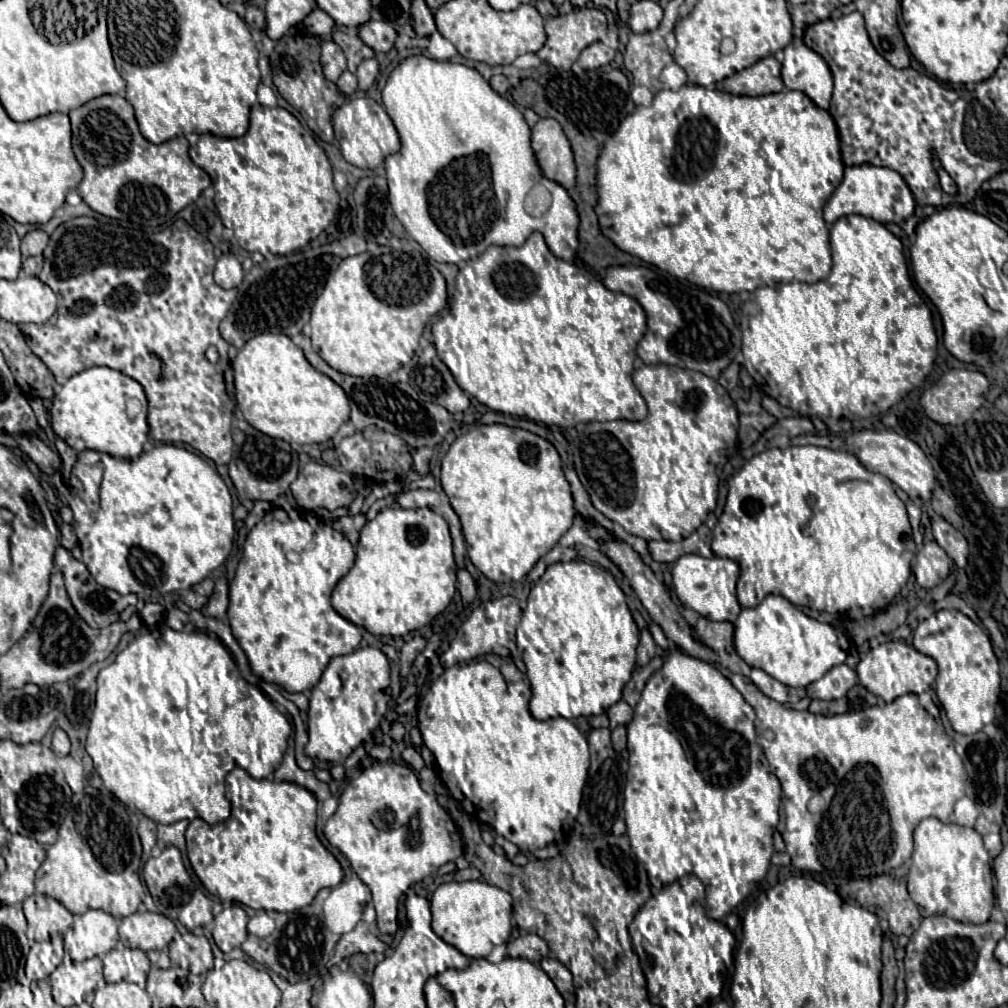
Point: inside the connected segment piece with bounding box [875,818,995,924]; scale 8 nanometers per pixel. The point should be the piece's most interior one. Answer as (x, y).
(949, 871)

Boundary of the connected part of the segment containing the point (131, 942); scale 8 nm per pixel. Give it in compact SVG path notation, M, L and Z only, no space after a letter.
M135 912L119 922L121 942L127 948L139 948L143 952L165 950L175 932L177 928L167 916L153 912Z

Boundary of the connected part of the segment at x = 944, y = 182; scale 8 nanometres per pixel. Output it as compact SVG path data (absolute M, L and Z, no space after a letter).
M935 160L933 162L935 164L935 168L937 168L937 172L939 172L939 180L941 180L941 188L947 192L947 194L955 194L957 192L957 186L955 186L955 182L951 180L951 176L947 176L947 172L945 170L941 170L941 166L939 166L939 162Z

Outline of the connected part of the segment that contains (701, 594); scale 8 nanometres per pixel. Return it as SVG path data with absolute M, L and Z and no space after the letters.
M697 554L681 556L673 566L673 586L675 594L681 600L685 608L691 608L699 612L703 618L715 620L715 622L735 622L741 606L735 596L735 584L739 578L739 566L737 562L729 558L703 558Z

